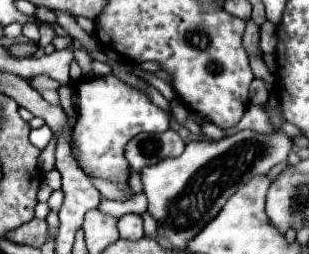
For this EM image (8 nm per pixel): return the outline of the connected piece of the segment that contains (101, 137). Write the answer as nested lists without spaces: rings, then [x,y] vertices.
[[[103,75],[93,81],[77,83],[79,99],[79,121],[75,123],[75,157],[79,167],[93,171],[109,181],[128,181],[131,169],[124,157],[124,147],[139,133],[163,133],[169,129],[169,115],[153,105],[143,91],[137,91],[115,75]]]

